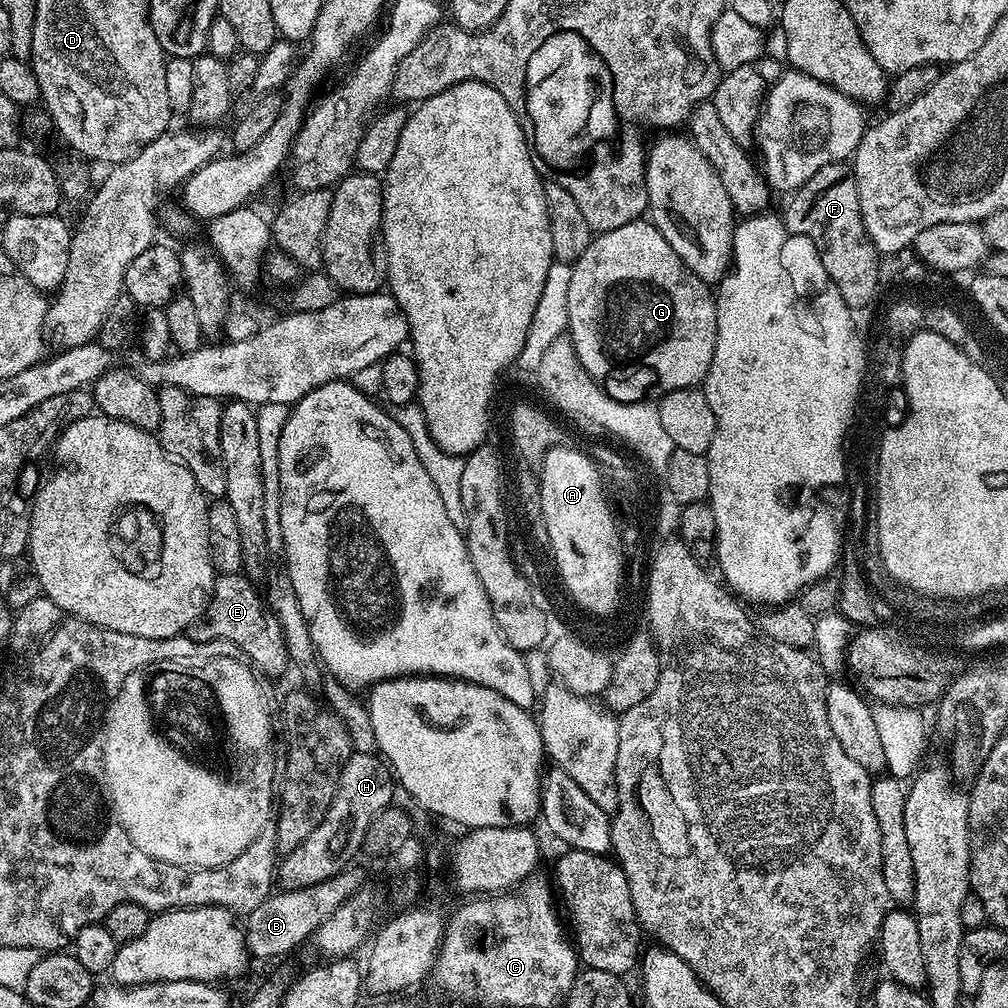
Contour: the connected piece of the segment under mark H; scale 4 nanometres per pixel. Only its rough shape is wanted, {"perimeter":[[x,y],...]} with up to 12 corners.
{"perimeter":[[353,751],[306,842],[278,864],[285,889],[349,867],[393,803],[379,755]]}

